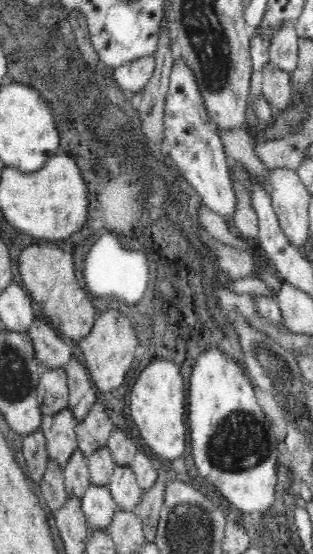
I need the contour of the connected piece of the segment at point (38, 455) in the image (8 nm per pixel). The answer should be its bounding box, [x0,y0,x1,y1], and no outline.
[22,428,49,483]

